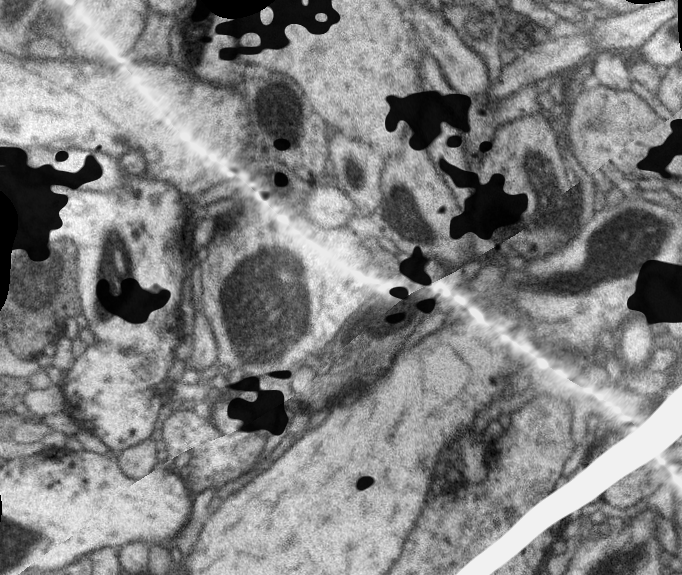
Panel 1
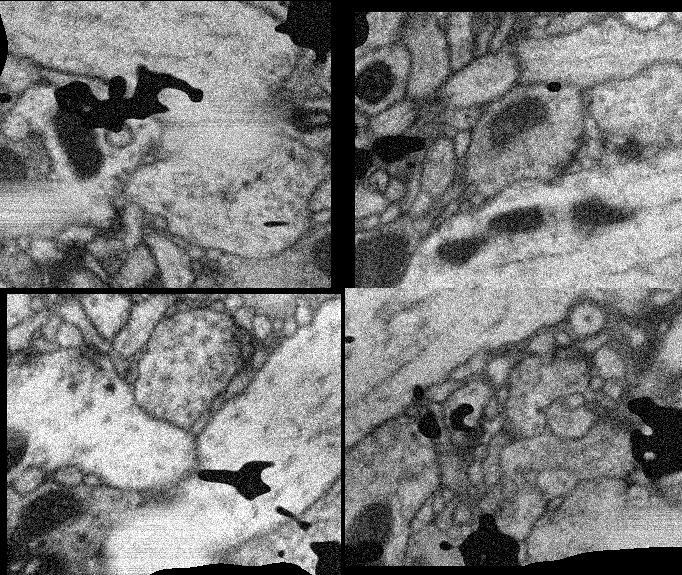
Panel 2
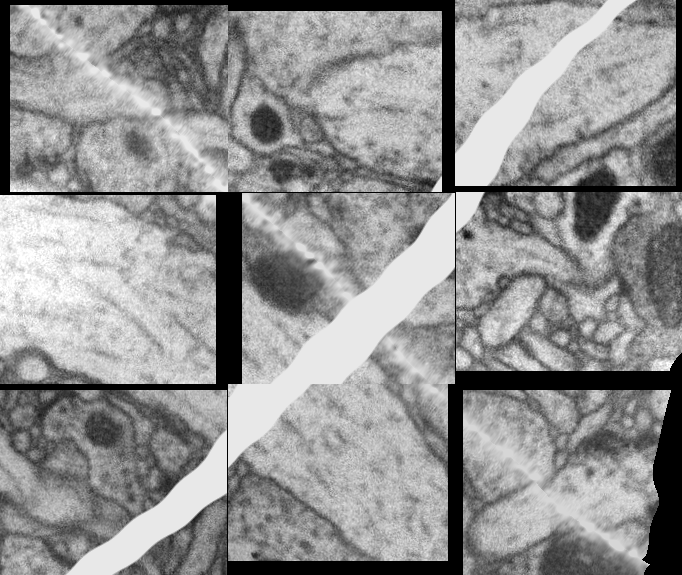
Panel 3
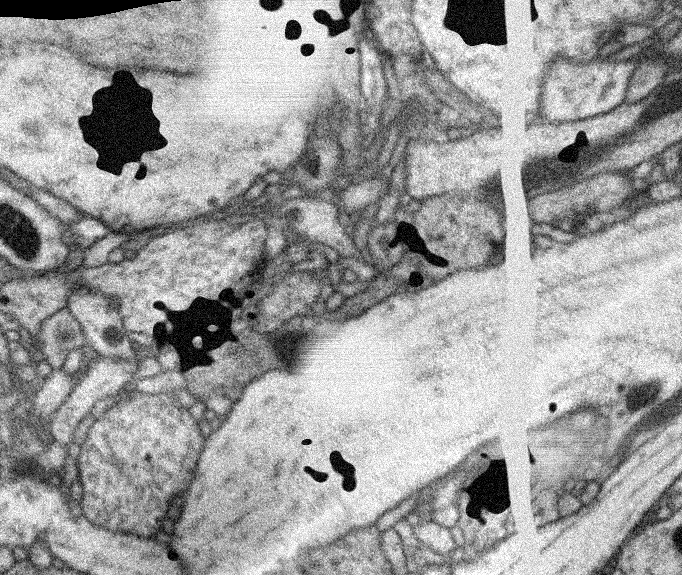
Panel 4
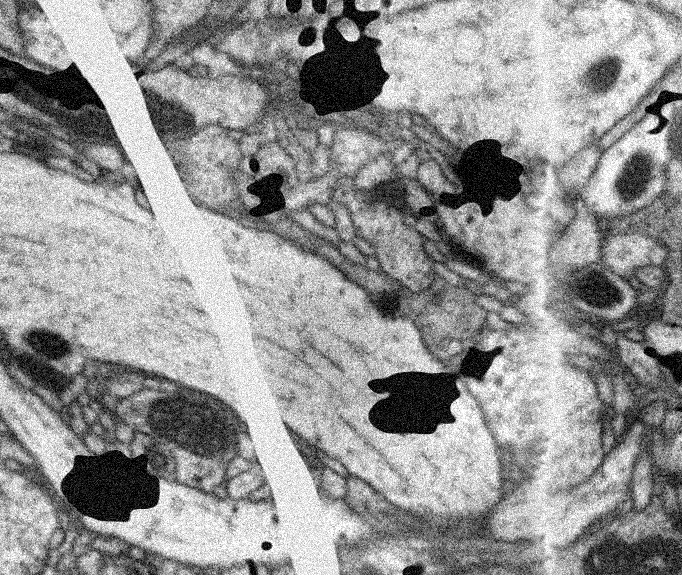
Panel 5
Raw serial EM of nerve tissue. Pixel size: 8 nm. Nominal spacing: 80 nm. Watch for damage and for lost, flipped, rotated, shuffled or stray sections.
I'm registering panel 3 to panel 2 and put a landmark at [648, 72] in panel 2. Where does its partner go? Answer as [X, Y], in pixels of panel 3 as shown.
[16, 99]

